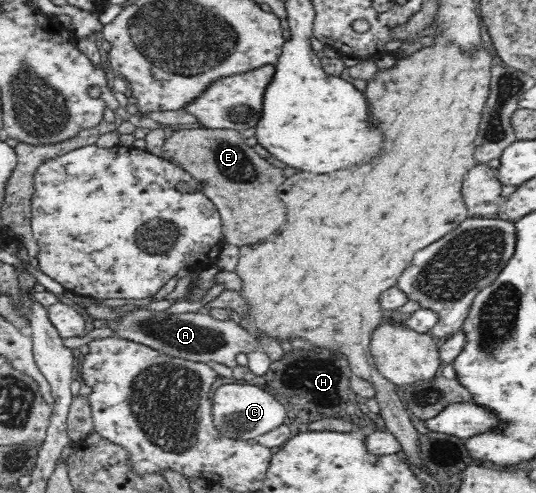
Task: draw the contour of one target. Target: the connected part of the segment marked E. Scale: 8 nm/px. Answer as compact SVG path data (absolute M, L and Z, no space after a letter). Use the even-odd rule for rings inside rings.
M186 128L173 131L162 146L162 157L173 158L178 166L186 170L198 183L196 190L201 190L219 210L222 236L225 242L233 246L265 242L273 238L285 222L285 204L277 198L277 186L283 182L279 170L275 170L267 160L259 158L253 148L245 144L240 131L233 129Z

